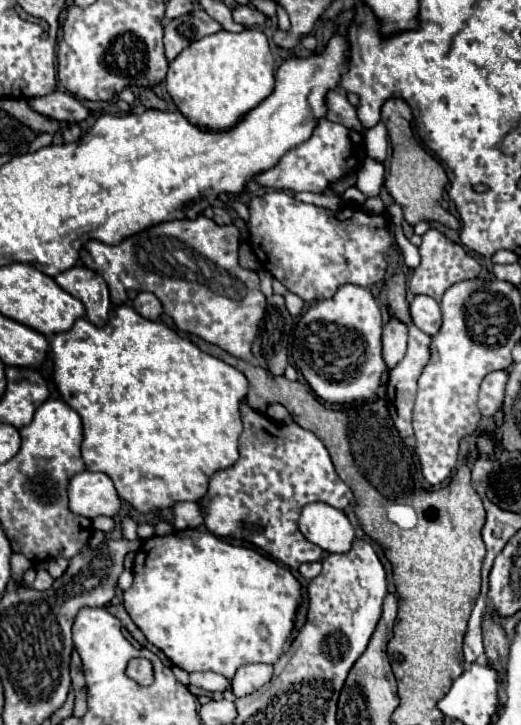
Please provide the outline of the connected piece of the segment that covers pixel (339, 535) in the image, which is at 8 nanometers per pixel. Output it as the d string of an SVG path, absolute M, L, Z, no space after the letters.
M324 502L304 506L298 526L306 540L320 546L324 552L348 552L354 540L354 528L346 514Z

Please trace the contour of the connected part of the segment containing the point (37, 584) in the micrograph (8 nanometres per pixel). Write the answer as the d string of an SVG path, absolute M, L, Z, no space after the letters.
M36 568L36 580L34 580L34 588L36 590L48 590L48 586L52 586L54 578L44 570L44 568Z

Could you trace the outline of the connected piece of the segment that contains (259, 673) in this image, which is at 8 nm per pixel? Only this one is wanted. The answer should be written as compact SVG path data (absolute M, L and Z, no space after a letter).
M244 664L236 670L236 676L232 678L232 690L234 696L246 696L256 690L260 690L268 678L272 678L272 666L270 664Z

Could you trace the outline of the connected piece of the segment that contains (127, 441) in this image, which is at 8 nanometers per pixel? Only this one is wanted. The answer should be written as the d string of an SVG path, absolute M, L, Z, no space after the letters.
M118 306L110 312L110 318L106 326L98 328L86 318L78 318L76 324L68 332L54 334L50 338L50 350L54 356L54 382L62 396L62 400L80 414L84 424L84 440L82 440L82 460L86 464L86 470L90 472L104 472L114 482L114 488L122 500L132 504L140 512L154 512L160 508L172 508L176 502L184 500L200 500L208 490L208 478L216 470L224 470L232 466L238 460L238 436L242 434L242 420L240 420L240 400L246 398L248 392L248 380L240 370L228 366L226 362L220 362L218 358L212 358L210 354L204 354L200 348L196 348L190 340L180 338L174 330L164 326L162 322L152 322L142 318L132 306Z

